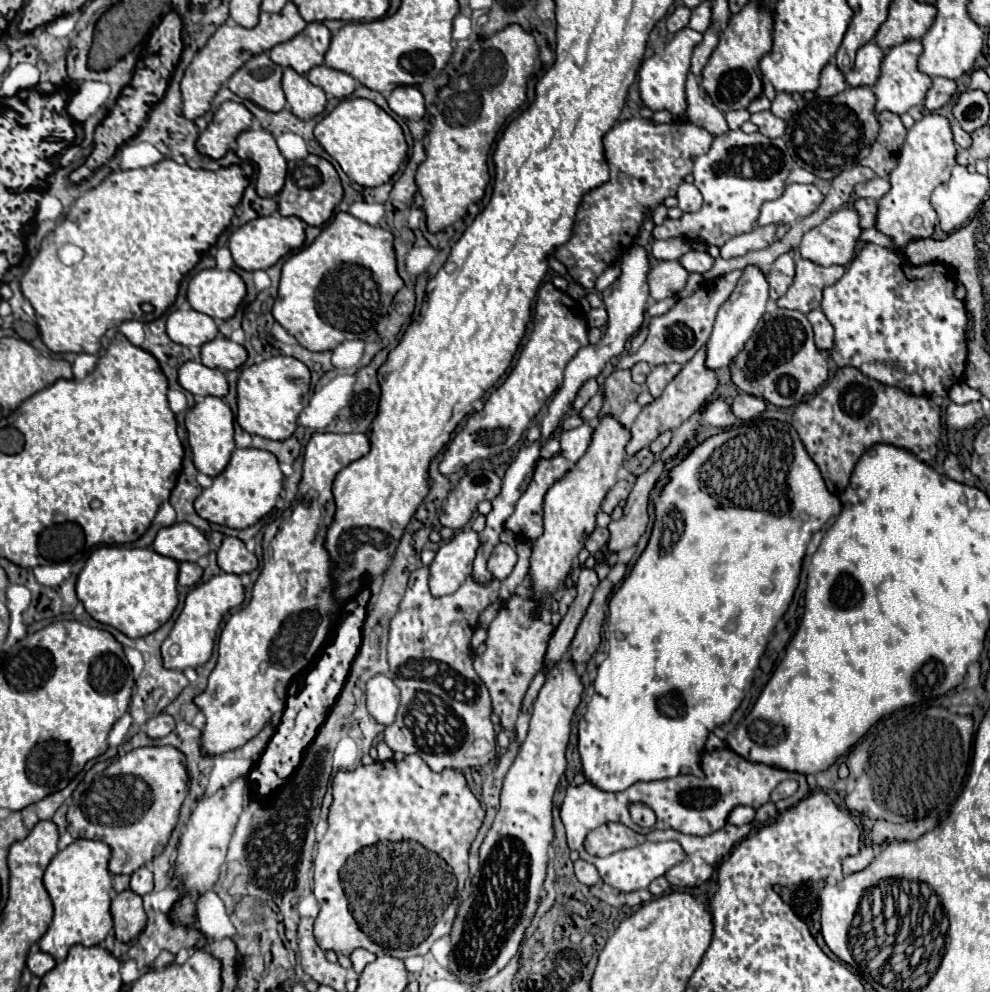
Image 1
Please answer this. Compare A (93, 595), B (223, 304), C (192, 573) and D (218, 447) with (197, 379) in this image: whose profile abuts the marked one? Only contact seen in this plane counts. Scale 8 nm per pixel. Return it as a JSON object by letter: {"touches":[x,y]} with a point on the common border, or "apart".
{"A":"apart","B":"apart","C":"apart","D":{"touches":[210,395]}}

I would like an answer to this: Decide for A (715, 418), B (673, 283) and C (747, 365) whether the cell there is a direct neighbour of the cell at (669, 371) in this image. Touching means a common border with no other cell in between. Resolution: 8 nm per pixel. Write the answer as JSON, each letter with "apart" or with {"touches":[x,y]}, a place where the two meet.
{"A":"apart","B":"apart","C":"apart"}

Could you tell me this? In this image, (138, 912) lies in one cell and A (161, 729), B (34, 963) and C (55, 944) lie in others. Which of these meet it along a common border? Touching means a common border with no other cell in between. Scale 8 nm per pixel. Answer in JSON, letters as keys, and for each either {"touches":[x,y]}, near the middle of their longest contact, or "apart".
{"A":"apart","B":"apart","C":{"touches":[111,913]}}

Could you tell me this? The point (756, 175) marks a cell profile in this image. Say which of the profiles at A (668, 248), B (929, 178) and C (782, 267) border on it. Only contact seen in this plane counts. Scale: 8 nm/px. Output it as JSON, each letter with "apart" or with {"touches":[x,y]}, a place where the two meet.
{"A":{"touches":[672,236]},"B":"apart","C":"apart"}

